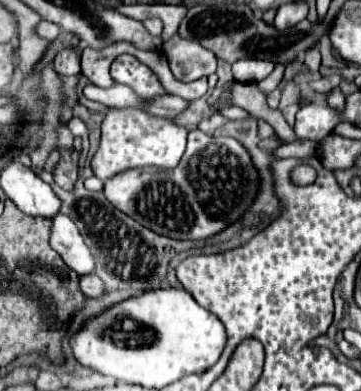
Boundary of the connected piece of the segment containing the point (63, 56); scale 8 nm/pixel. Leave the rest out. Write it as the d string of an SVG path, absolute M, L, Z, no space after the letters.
M64 48L54 58L54 70L62 76L80 74L80 52L76 48Z

